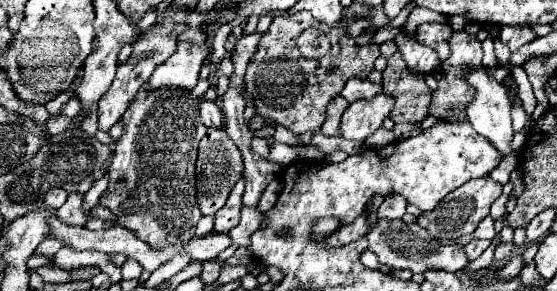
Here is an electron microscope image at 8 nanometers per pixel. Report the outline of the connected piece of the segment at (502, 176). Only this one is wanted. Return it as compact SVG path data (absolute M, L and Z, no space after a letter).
M509 153L509 155L503 157L503 161L499 163L499 167L493 169L493 171L489 173L489 177L491 177L493 181L505 185L505 183L509 183L509 175L511 175L511 171L515 169L515 165L517 165L517 161L515 161L515 153Z

